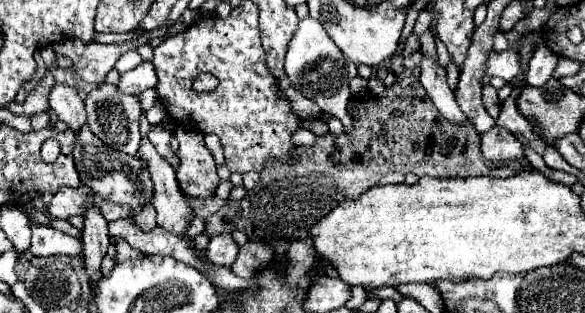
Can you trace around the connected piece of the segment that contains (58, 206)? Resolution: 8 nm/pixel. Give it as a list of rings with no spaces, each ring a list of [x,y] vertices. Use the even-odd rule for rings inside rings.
[[[60,187],[52,197],[50,213],[60,219],[66,219],[68,215],[82,215],[82,201],[86,193],[92,193],[92,191],[88,191],[88,187],[78,187],[78,189]]]

